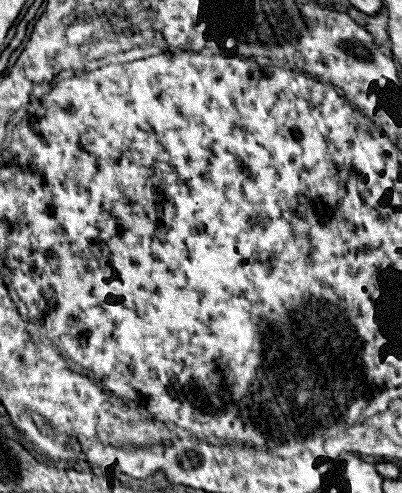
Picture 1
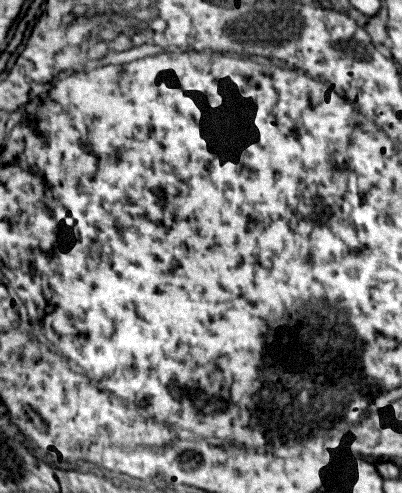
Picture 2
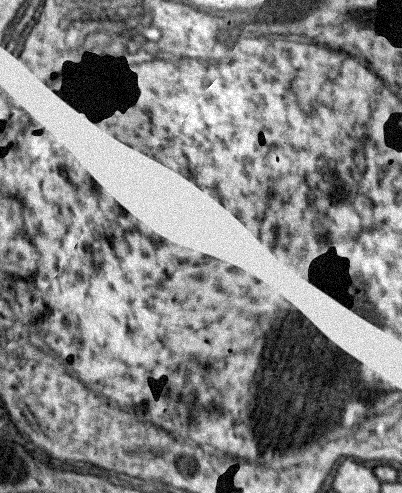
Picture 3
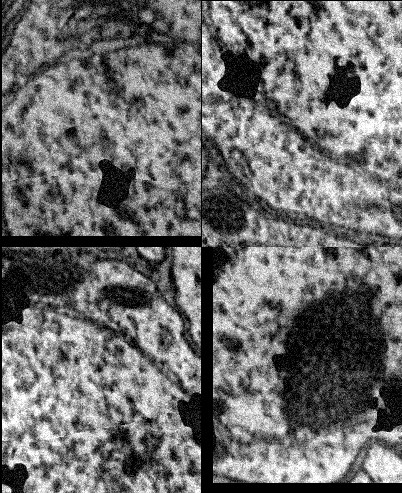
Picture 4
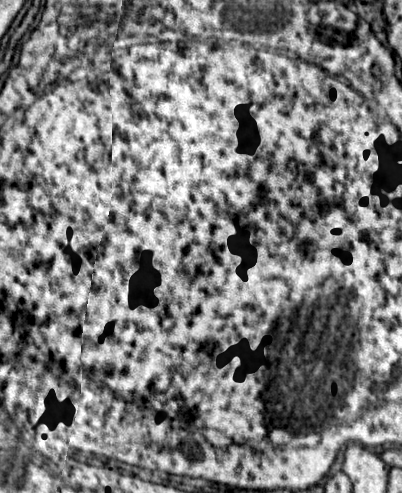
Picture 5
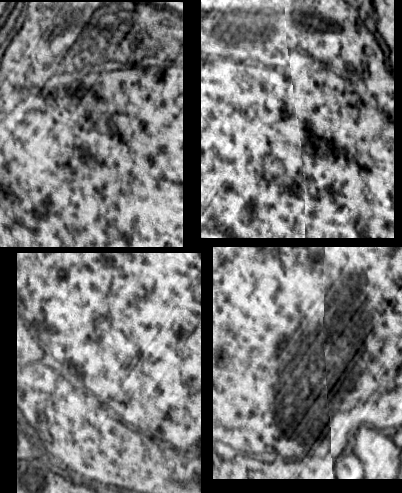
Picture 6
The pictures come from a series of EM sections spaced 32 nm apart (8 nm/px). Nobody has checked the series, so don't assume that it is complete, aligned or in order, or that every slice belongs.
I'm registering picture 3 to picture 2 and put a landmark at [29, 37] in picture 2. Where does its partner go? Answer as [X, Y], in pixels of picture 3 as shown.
[27, 39]

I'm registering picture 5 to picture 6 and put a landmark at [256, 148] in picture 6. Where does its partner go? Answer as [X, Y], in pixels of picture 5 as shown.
[266, 132]

